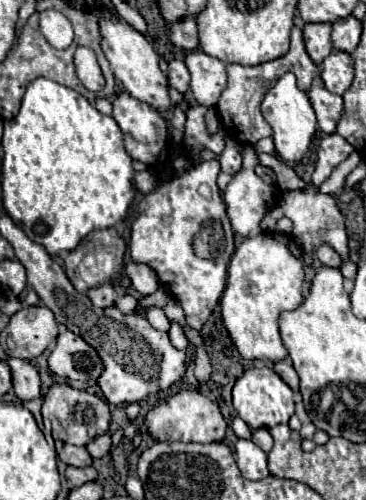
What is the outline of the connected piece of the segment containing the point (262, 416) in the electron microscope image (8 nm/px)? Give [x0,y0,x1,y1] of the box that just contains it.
[232,367,294,429]

